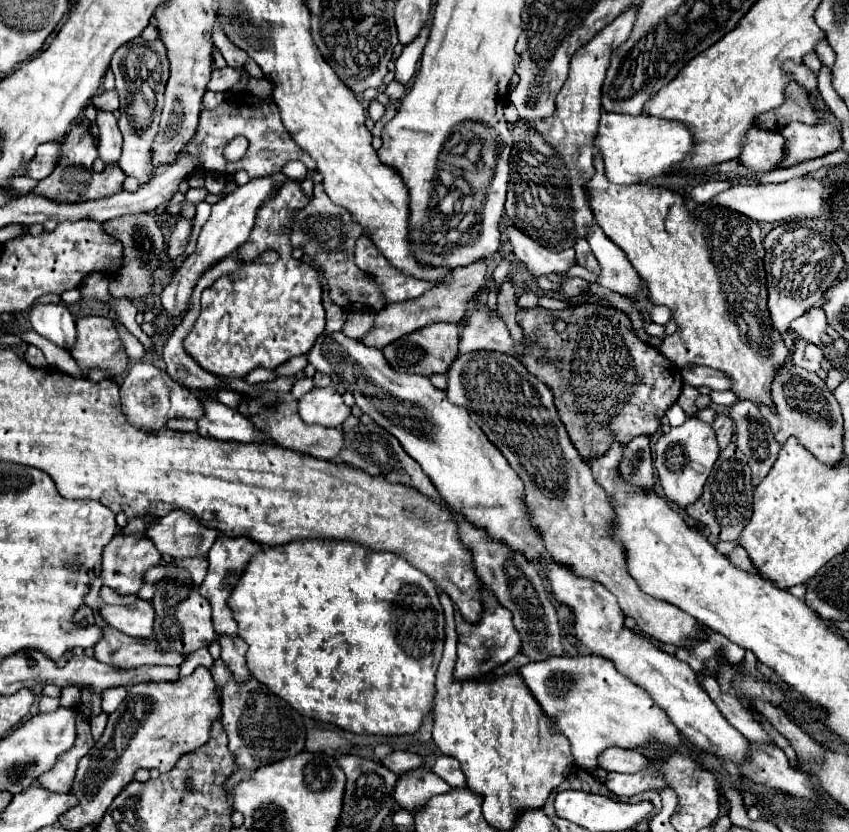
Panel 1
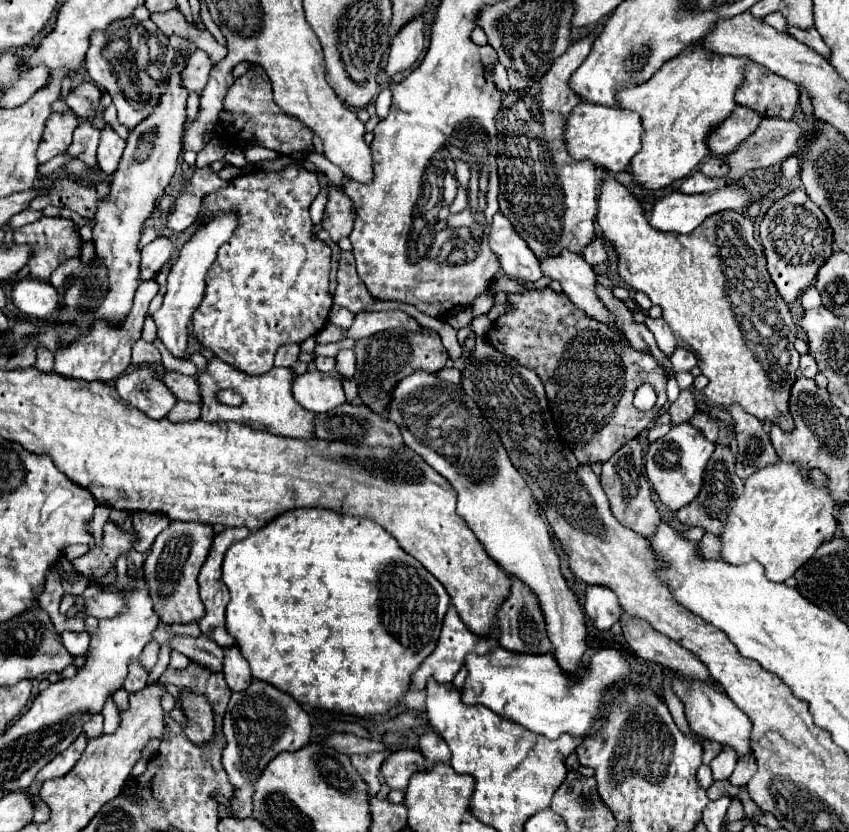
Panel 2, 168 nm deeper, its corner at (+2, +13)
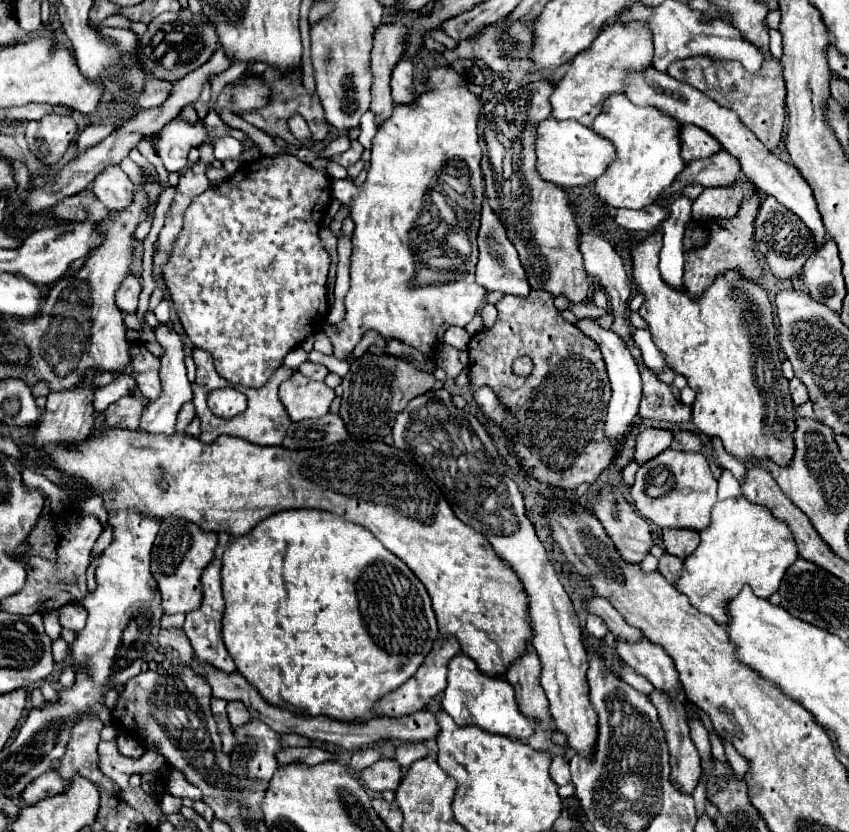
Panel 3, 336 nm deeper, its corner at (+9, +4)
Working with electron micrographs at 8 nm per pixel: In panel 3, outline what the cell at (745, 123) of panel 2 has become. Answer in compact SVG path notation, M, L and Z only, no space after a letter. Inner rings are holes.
M686 125L686 129L682 129L682 157L686 157L686 161L710 157L720 149L722 145L708 131L696 125Z

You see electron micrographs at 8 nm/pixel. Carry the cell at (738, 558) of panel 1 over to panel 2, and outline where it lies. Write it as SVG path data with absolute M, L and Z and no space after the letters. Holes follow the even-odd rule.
M707 532L701 542L699 542L699 552L703 560L711 560L711 558L719 558L719 550L721 550L721 540L717 536L713 536L711 532Z

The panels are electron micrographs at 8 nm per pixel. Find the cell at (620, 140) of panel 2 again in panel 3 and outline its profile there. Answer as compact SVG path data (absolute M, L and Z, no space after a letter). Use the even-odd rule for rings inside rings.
M554 117L538 123L536 155L536 169L542 175L542 179L554 181L562 187L592 185L610 167L610 163L616 161L614 145L606 137L598 135L592 127L586 127L574 119L558 121Z

